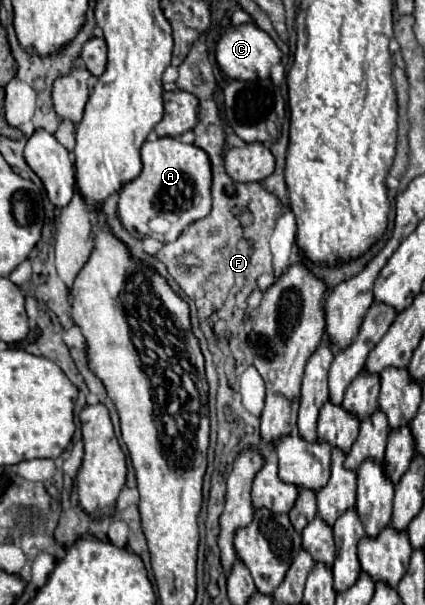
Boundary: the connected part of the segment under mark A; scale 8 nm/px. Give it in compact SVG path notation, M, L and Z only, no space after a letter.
M161 137L155 141L145 141L145 145L141 147L141 161L143 161L141 175L131 183L123 185L119 191L119 219L123 227L137 239L151 235L163 243L169 243L171 239L167 235L151 233L147 227L147 221L155 213L171 213L167 215L171 223L169 233L175 235L177 239L187 225L195 223L197 219L205 217L211 211L209 157L203 149L195 145L185 145L175 137Z

